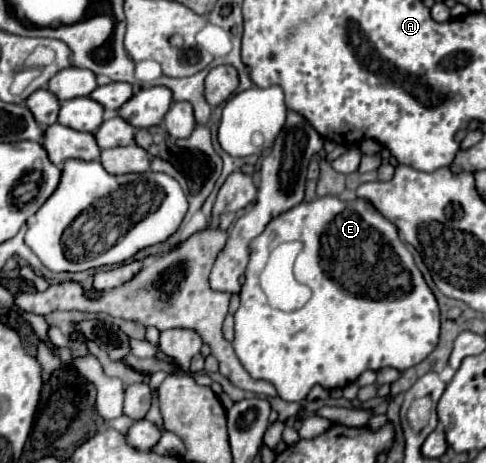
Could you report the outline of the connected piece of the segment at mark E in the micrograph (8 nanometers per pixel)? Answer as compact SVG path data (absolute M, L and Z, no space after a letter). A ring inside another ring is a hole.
M321 196L321 198L311 200L311 202L301 202L299 206L291 208L289 212L285 212L285 214L277 216L275 220L271 220L271 222L267 224L265 232L251 242L249 250L251 250L251 254L249 254L249 264L247 264L247 270L245 270L245 284L243 284L243 288L241 288L241 306L239 306L237 312L235 312L233 350L235 350L237 358L239 358L239 362L243 364L243 368L245 368L255 380L267 380L267 382L271 382L271 384L275 386L277 394L279 394L283 400L287 400L287 402L301 402L301 400L305 400L307 392L309 392L315 384L321 384L323 388L335 388L335 386L345 388L347 384L355 382L361 372L365 372L365 370L369 370L369 368L371 368L371 370L381 370L381 368L385 368L385 366L393 366L393 368L397 368L397 370L411 368L411 366L419 364L421 360L425 360L425 358L433 352L433 348L437 346L437 342L439 342L439 306L437 306L437 300L435 300L433 292L429 290L429 286L425 284L423 274L421 274L419 268L415 266L413 254L411 254L411 252L407 250L407 246L401 242L399 232L397 232L397 226L393 226L369 200L363 200L363 198L341 200L339 196ZM289 240L299 240L299 242L303 242L303 250L301 250L299 260L297 260L297 264L295 264L295 278L297 278L299 282L307 284L307 286L311 288L311 292L313 292L311 300L309 300L299 312L273 310L273 308L265 302L263 290L261 290L261 286L259 286L259 274L261 274L261 270L263 270L263 266L265 266L271 250L273 250L275 246L283 244L283 242L289 242ZM375 280L381 280L379 284L383 286L377 300L375 300ZM375 316L377 316L379 328L381 328L381 342L383 342L383 344L377 344L377 340L375 340Z

